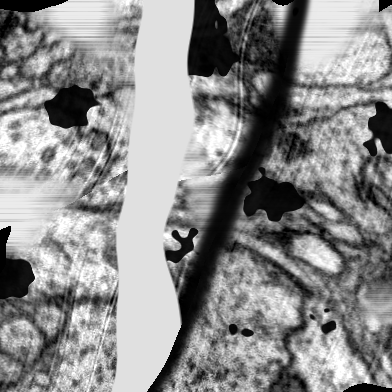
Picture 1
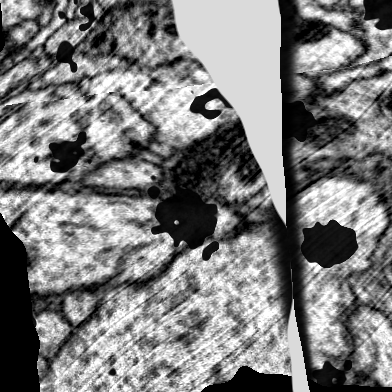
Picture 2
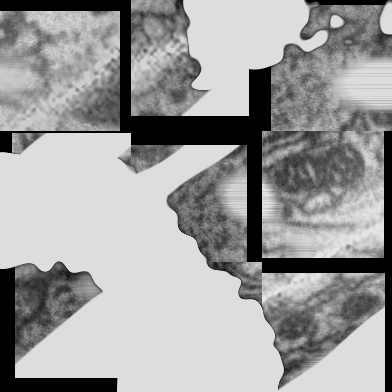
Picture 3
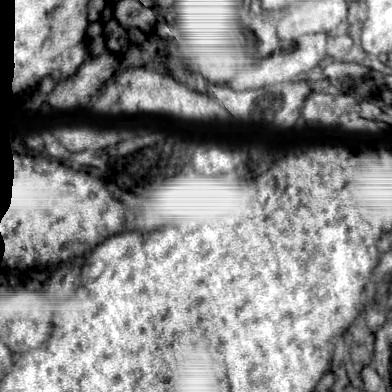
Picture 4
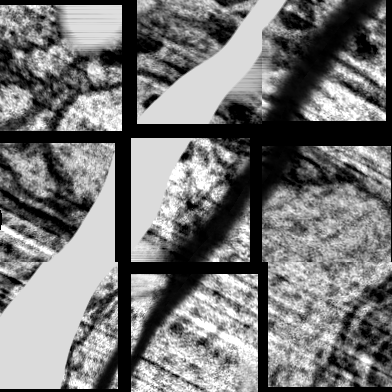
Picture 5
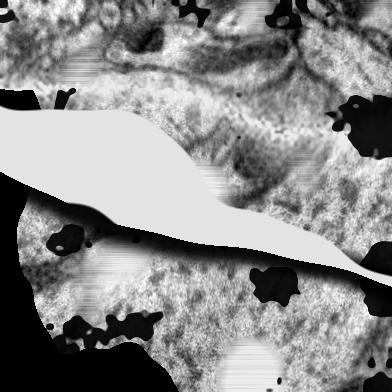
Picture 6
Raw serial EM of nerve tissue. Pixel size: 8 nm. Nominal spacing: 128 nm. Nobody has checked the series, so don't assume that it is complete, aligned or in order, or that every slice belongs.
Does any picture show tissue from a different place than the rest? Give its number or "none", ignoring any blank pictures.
none

